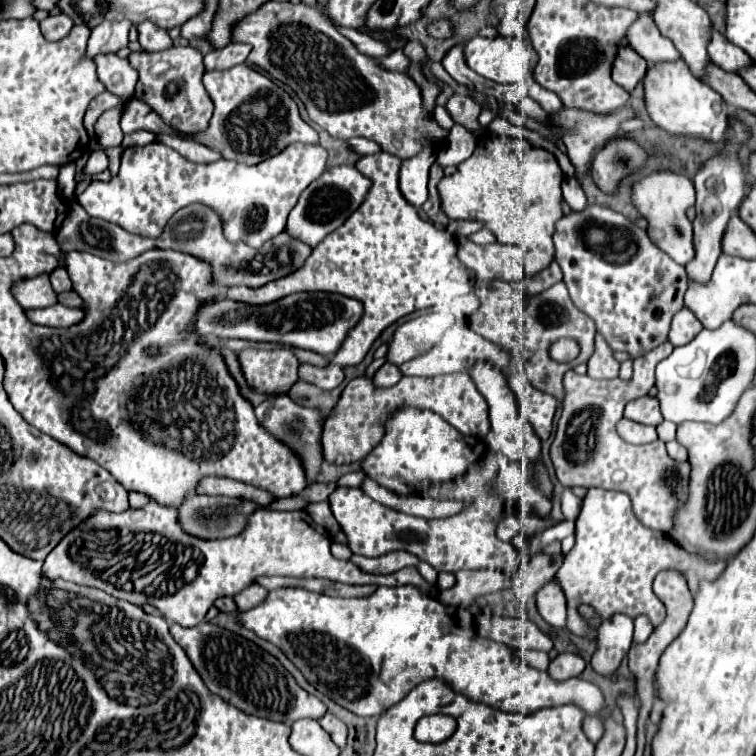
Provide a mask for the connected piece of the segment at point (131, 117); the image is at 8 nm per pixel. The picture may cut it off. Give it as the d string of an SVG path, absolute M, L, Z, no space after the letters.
M131 99L125 105L123 111L123 119L121 119L121 129L125 135L133 133L133 131L151 131L151 133L163 133L163 119L141 99Z

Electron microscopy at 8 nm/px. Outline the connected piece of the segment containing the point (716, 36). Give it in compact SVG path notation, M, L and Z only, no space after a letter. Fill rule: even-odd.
M713 29L713 35L709 39L709 59L731 73L737 73L739 69L751 65L749 55L731 41L727 41L727 37L721 35L717 29Z

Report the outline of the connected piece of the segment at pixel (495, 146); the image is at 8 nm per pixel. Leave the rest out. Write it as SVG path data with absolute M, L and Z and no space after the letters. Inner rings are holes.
M493 136L490 139L478 138L477 144L481 143L475 153L463 161L457 167L457 173L443 177L437 185L439 191L439 201L441 201L441 211L449 219L475 219L481 221L485 229L489 229L499 243L505 245L517 245L525 253L525 277L531 279L549 263L555 259L555 249L553 249L553 229L555 223L563 217L563 195L561 195L561 181L563 181L563 171L555 159L553 153L531 145L527 139L512 139L507 137Z

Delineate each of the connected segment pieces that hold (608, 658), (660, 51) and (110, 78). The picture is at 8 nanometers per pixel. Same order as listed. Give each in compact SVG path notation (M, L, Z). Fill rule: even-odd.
M613 615L605 619L597 633L597 651L591 661L597 661L597 671L601 675L611 675L621 659L627 655L633 641L633 619L627 615Z
M639 13L637 21L629 27L629 47L633 47L649 65L657 61L677 61L681 57L675 45L659 33L649 13Z
M110 53L98 54L93 61L97 65L97 77L101 83L105 83L107 91L123 101L131 99L137 85L137 71L129 65L128 60Z

